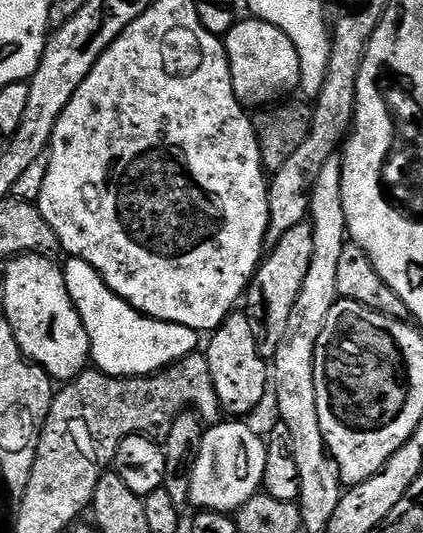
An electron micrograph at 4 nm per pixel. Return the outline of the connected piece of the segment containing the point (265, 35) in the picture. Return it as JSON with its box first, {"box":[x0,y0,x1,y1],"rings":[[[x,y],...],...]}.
{"box":[225,19,297,107],"rings":[[[258,19],[251,21],[236,20],[235,26],[228,31],[225,38],[227,47],[227,58],[231,68],[231,78],[233,79],[233,91],[235,97],[244,107],[270,107],[282,102],[286,93],[296,92],[297,89],[297,47],[289,43],[289,35],[277,27]]]}

